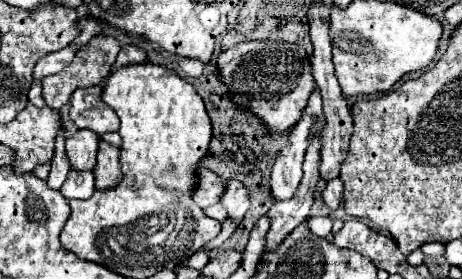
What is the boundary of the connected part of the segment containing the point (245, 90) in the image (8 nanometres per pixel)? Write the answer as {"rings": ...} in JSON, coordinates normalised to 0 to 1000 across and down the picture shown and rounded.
{"rings":[[[528,151],[472,201],[472,280],[494,308],[502,373],[567,430],[580,480],[623,466],[649,423],[680,315],[671,208],[645,158],[623,151]]]}

